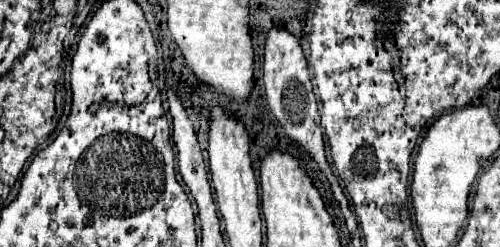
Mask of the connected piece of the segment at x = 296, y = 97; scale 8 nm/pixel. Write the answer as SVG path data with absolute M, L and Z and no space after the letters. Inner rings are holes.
M272 29L266 37L266 51L264 51L264 87L266 87L266 99L268 105L272 109L272 115L276 115L276 119L280 121L280 127L286 131L286 135L290 139L294 139L320 167L320 171L324 173L324 177L328 179L332 193L344 213L346 225L356 225L356 217L348 207L348 201L338 185L338 179L334 177L328 161L326 161L326 153L324 153L324 139L322 139L322 131L320 131L320 115L318 115L318 105L316 105L316 97L312 93L312 83L310 83L310 73L308 73L308 63L304 59L302 47L298 43L298 39L284 31L284 29Z

